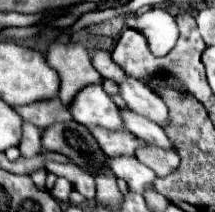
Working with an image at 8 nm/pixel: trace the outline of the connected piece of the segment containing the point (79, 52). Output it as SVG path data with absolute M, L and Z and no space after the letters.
M52 42L48 46L46 60L50 68L54 68L60 76L60 94L58 98L66 108L74 100L74 96L90 86L90 84L100 84L102 76L94 70L88 52L80 44L56 44Z

